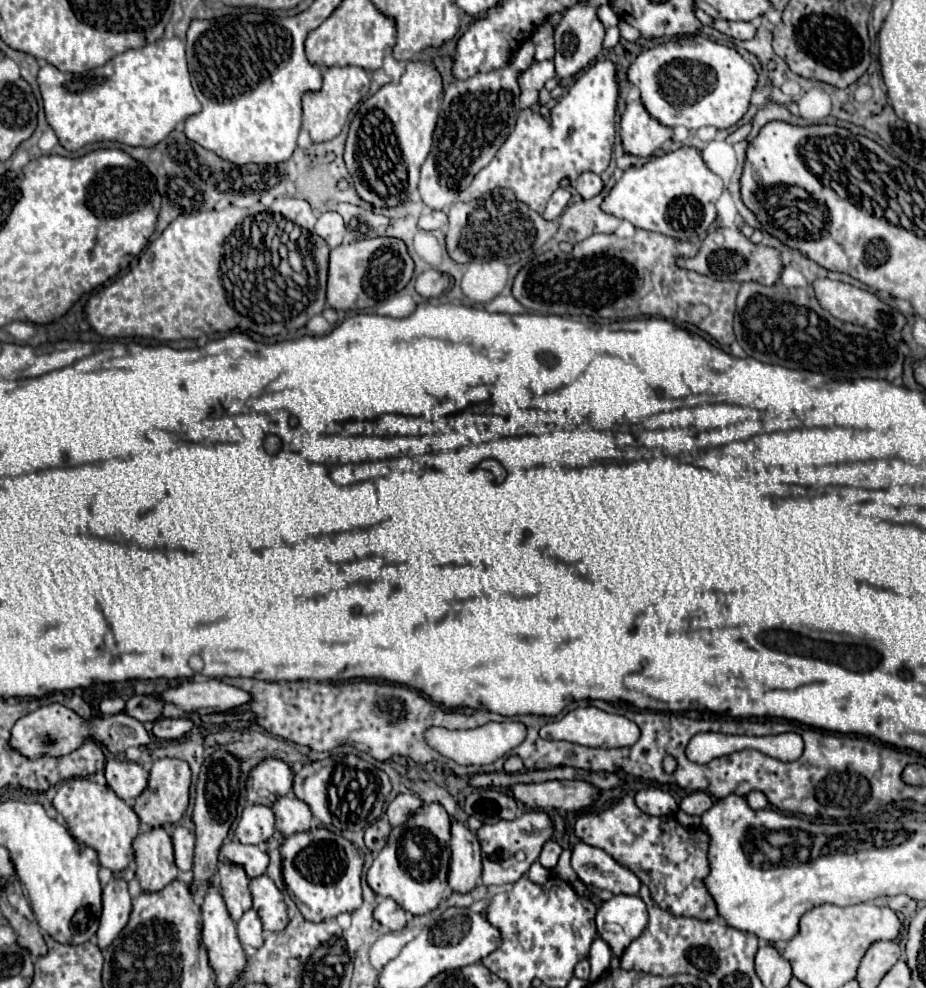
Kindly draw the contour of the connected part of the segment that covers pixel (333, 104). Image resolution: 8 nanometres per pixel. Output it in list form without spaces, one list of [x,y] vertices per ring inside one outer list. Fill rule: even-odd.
[[[330,66],[322,72],[322,88],[316,92],[306,92],[302,96],[302,108],[304,108],[304,122],[302,126],[310,132],[314,142],[326,142],[340,134],[350,110],[368,94],[370,86],[370,74],[360,66]]]

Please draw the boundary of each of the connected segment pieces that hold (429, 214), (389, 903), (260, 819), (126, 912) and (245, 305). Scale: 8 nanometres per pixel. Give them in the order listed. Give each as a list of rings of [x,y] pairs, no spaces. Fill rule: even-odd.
[[[424,210],[424,214],[420,216],[418,226],[424,230],[444,230],[448,224],[448,216],[442,210]]]
[[[392,898],[380,900],[380,904],[374,908],[374,918],[388,930],[402,930],[406,926],[406,914]]]
[[[246,806],[236,826],[236,836],[242,844],[262,844],[274,832],[274,816],[268,806]]]
[[[122,878],[108,882],[102,890],[102,916],[96,932],[96,942],[100,948],[106,948],[124,928],[132,910],[132,900],[128,886]]]
[[[230,206],[226,210],[206,210],[190,216],[178,216],[144,250],[136,268],[90,296],[86,304],[86,318],[90,326],[104,338],[144,336],[160,342],[198,338],[200,334],[230,330],[258,332],[264,336],[280,334],[284,330],[282,324],[254,322],[260,320],[258,314],[264,310],[272,312],[274,320],[280,320],[282,316],[262,292],[246,290],[246,282],[240,278],[242,268],[236,264],[230,252],[224,252],[226,238],[246,216],[252,214],[254,208]],[[228,290],[238,290],[238,294],[228,294]],[[252,302],[260,312],[252,310]]]

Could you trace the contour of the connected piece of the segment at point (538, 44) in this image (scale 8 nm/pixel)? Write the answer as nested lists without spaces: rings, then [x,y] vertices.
[[[544,22],[540,28],[536,28],[536,32],[530,38],[535,45],[534,59],[538,62],[542,60],[552,60],[554,56],[554,28],[550,26],[550,22]]]

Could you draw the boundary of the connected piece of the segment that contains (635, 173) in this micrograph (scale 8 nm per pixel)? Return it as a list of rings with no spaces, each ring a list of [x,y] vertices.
[[[682,146],[664,156],[650,158],[642,166],[626,168],[600,208],[606,214],[632,222],[636,228],[662,232],[678,240],[696,240],[702,238],[714,222],[714,204],[722,190],[724,184],[720,176],[708,170],[700,152],[692,146]]]

